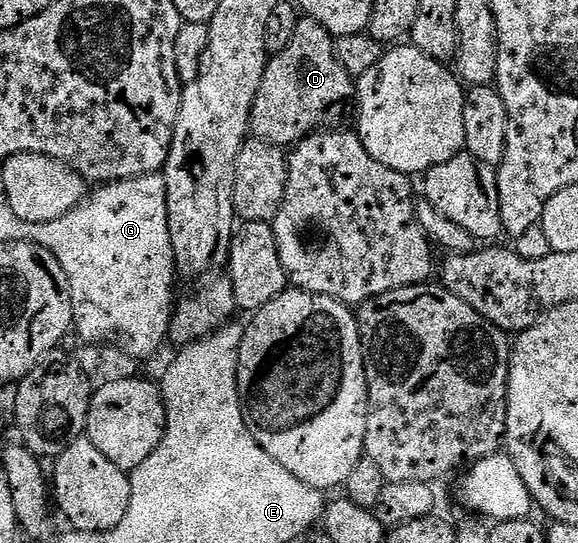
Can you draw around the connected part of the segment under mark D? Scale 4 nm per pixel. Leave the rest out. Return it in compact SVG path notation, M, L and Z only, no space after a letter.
M301 18L286 49L275 52L269 58L262 85L258 85L258 93L254 97L251 134L275 147L291 148L313 134L328 111L347 99L349 102L353 95L354 79L340 63L334 36L318 21Z

